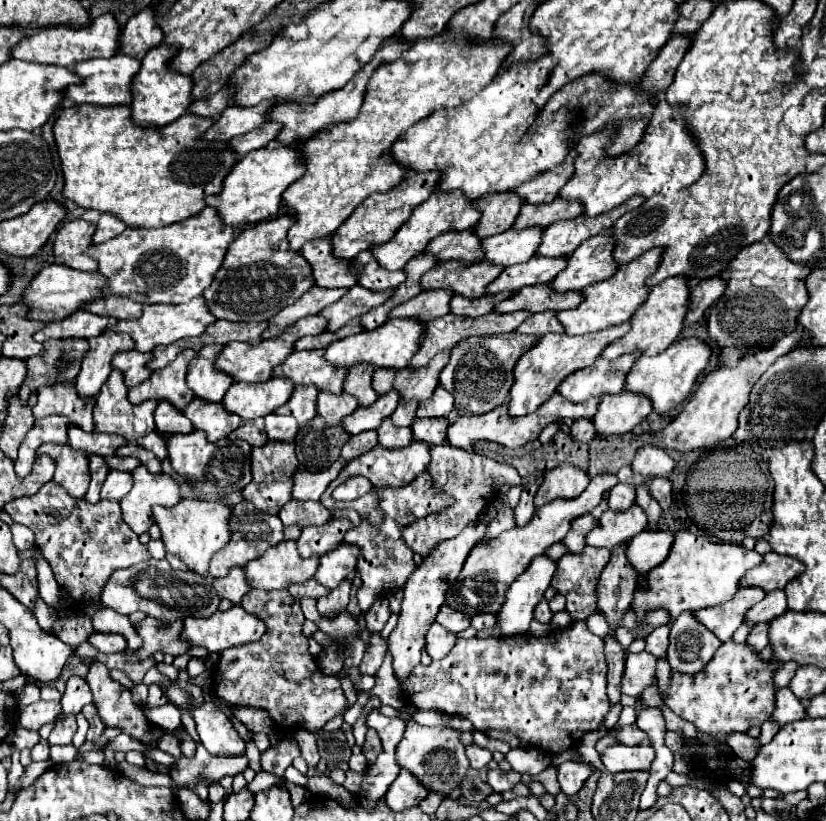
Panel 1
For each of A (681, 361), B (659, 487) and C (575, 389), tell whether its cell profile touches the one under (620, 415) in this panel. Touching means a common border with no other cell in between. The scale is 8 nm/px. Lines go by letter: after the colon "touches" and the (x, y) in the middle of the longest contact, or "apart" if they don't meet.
A: touches (640, 396)
B: apart
C: touches (612, 394)

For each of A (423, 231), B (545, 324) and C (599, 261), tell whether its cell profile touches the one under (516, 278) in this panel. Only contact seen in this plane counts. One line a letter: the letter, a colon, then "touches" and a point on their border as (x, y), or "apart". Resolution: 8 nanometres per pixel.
A: apart
B: apart
C: touches (558, 272)

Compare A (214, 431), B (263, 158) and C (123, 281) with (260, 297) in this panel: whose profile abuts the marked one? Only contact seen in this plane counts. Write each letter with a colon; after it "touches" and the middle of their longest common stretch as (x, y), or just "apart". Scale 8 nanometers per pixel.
A: apart
B: touches (257, 223)
C: touches (223, 260)

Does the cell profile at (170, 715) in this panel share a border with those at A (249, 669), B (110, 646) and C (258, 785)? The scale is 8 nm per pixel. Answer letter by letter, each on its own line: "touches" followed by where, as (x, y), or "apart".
A: apart
B: apart
C: apart

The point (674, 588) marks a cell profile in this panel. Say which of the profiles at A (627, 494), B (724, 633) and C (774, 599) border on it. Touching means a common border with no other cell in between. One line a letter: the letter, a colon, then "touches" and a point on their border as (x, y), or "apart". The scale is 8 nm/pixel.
A: apart
B: touches (718, 604)
C: apart

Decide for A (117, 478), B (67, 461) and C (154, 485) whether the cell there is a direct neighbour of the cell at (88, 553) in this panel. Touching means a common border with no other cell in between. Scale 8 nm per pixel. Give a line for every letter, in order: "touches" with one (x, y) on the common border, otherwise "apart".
A: touches (109, 499)
B: touches (66, 490)
C: touches (124, 520)

